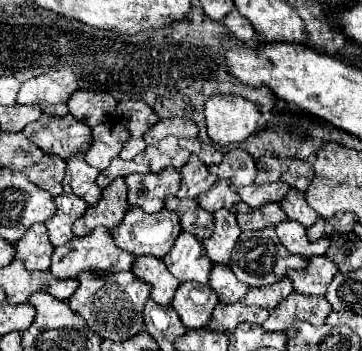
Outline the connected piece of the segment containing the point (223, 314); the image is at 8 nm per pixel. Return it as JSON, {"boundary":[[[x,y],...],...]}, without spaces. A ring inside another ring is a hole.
{"boundary":[[[241,302],[237,304],[217,304],[217,308],[211,314],[211,320],[207,322],[207,328],[213,332],[233,332],[239,322],[257,322],[263,324],[267,320],[269,312],[265,308],[249,308]]]}

